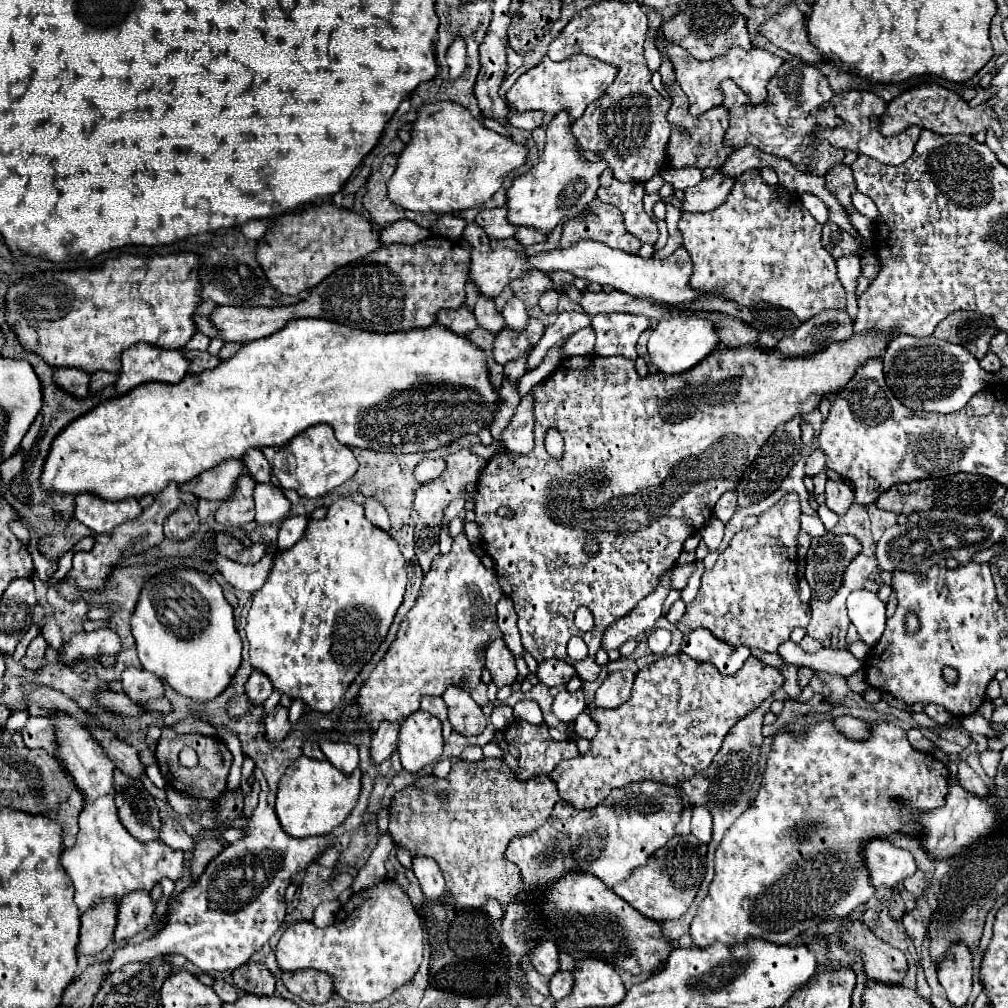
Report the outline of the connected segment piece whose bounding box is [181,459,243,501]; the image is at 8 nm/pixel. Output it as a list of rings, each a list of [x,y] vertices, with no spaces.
[[[231,459],[231,463],[223,463],[223,467],[215,467],[215,471],[205,471],[195,477],[191,483],[181,485],[181,491],[193,493],[197,499],[223,501],[235,489],[235,479],[243,473],[243,463]]]

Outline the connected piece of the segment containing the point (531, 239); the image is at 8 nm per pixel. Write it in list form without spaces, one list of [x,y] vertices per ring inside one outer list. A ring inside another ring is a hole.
[[[519,227],[519,229],[515,231],[513,239],[515,239],[519,245],[523,245],[523,247],[529,247],[529,245],[533,245],[533,243],[545,241],[547,237],[545,237],[543,233],[539,233],[539,231],[531,229],[531,227]]]

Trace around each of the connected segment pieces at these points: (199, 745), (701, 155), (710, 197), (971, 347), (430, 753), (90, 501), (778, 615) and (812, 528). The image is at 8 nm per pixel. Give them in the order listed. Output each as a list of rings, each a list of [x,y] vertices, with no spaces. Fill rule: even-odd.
[[[163,727],[161,729],[161,737],[159,737],[159,743],[157,743],[157,749],[155,749],[155,757],[157,757],[157,765],[163,773],[163,779],[167,781],[169,787],[173,787],[175,791],[183,793],[183,795],[189,795],[189,797],[195,797],[195,799],[215,799],[217,795],[221,795],[225,789],[227,789],[227,777],[229,777],[229,769],[231,769],[231,763],[233,763],[233,755],[231,751],[227,749],[227,745],[221,741],[221,739],[215,739],[215,737],[207,737],[207,735],[177,735],[173,729],[169,727]],[[183,747],[193,747],[199,755],[199,763],[197,767],[183,767],[179,763],[179,751]]]
[[[673,85],[671,89],[667,89],[667,93],[673,99],[667,121],[671,125],[683,127],[683,131],[685,131],[685,133],[671,135],[669,145],[667,145],[667,165],[673,169],[681,169],[681,167],[699,167],[699,169],[715,167],[715,169],[719,169],[725,163],[725,159],[731,155],[731,149],[723,147],[723,135],[725,135],[727,125],[729,125],[727,123],[729,121],[727,109],[723,105],[719,105],[719,107],[715,107],[699,117],[691,117],[688,99],[685,97],[685,93],[681,93],[681,87]]]
[[[715,173],[709,179],[703,179],[699,185],[689,187],[685,191],[685,197],[681,199],[681,211],[683,213],[705,213],[721,203],[725,203],[725,197],[729,195],[735,179]]]
[[[955,311],[939,327],[935,327],[933,337],[965,347],[975,359],[987,355],[987,343],[995,335],[995,323],[989,317],[969,311]]]
[[[417,711],[411,719],[403,719],[397,751],[403,769],[411,773],[437,763],[443,751],[441,721],[425,711]]]
[[[77,495],[75,497],[75,519],[85,523],[95,533],[107,533],[117,525],[135,519],[141,513],[137,499],[123,501],[107,501],[97,495]]]
[[[787,493],[779,499],[771,509],[759,515],[759,521],[751,529],[741,529],[729,541],[727,549],[719,555],[715,567],[703,573],[703,583],[697,597],[687,603],[685,615],[675,623],[675,627],[687,635],[693,629],[705,627],[717,639],[739,647],[745,645],[749,649],[761,649],[767,653],[777,653],[777,647],[789,641],[791,631],[795,627],[807,627],[811,619],[811,607],[801,603],[799,599],[799,581],[797,581],[797,535],[799,535],[799,497],[795,493]]]
[[[801,515],[801,529],[807,531],[811,537],[819,537],[825,533],[825,527],[821,523],[819,517],[811,517],[811,515]]]

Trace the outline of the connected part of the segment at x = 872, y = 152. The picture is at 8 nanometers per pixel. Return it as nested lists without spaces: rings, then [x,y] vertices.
[[[845,91],[843,95],[835,95],[831,101],[829,101],[833,113],[849,127],[835,127],[835,129],[821,129],[821,127],[815,127],[815,133],[817,137],[821,139],[827,139],[833,147],[843,147],[843,149],[851,149],[855,153],[863,153],[867,157],[873,157],[885,165],[901,165],[905,163],[911,155],[913,155],[913,147],[919,139],[919,127],[909,127],[907,131],[899,133],[899,135],[893,135],[893,137],[883,137],[877,127],[879,127],[879,121],[885,113],[885,101],[881,97],[877,97],[875,93],[871,91]]]

